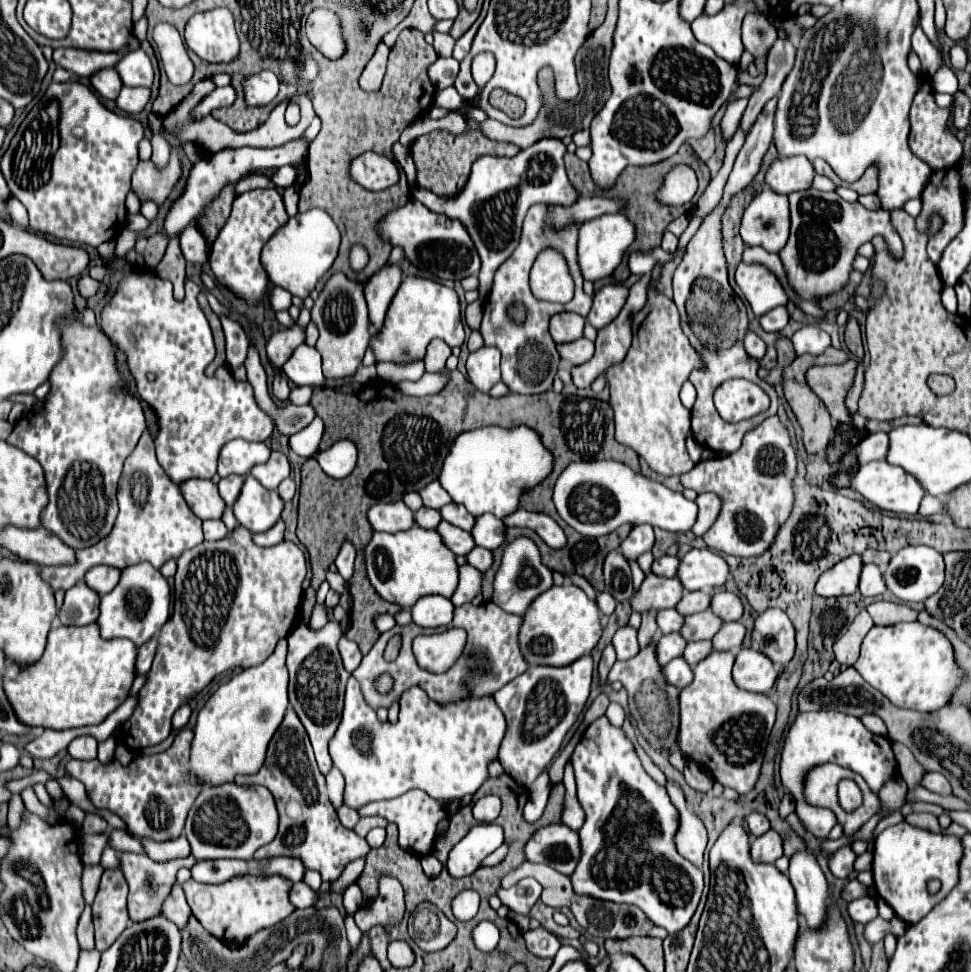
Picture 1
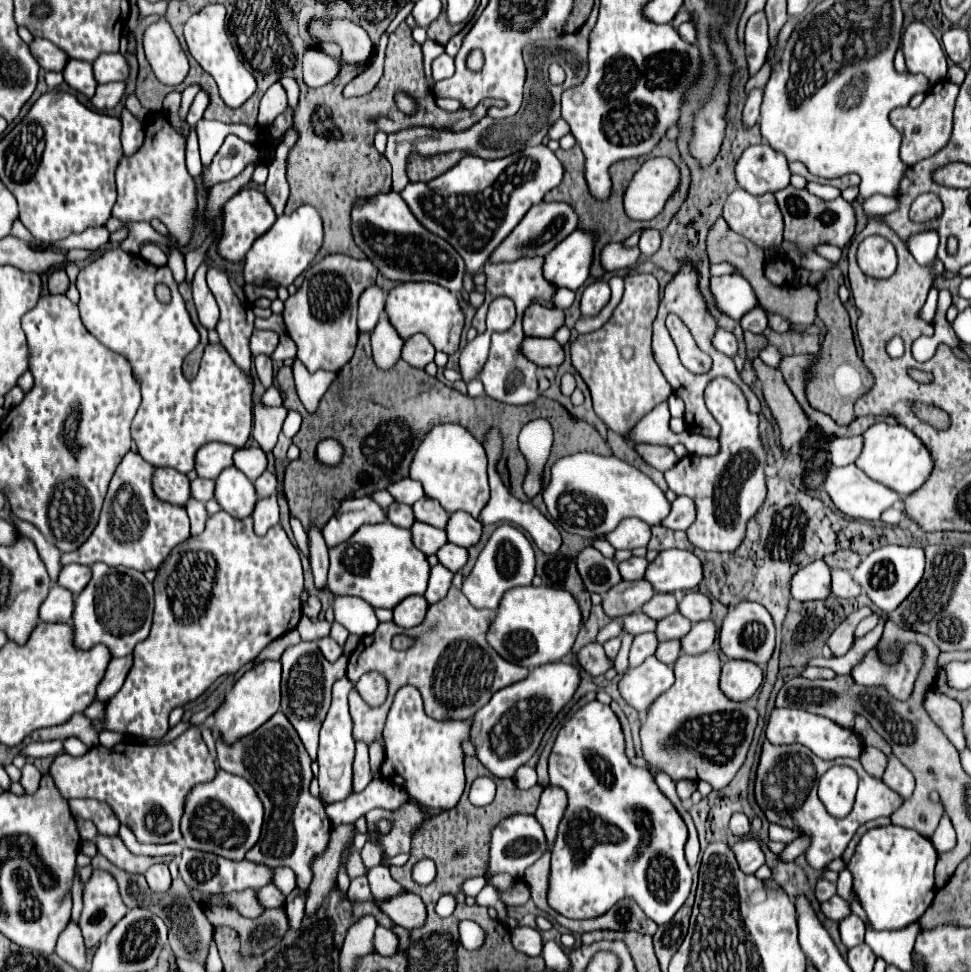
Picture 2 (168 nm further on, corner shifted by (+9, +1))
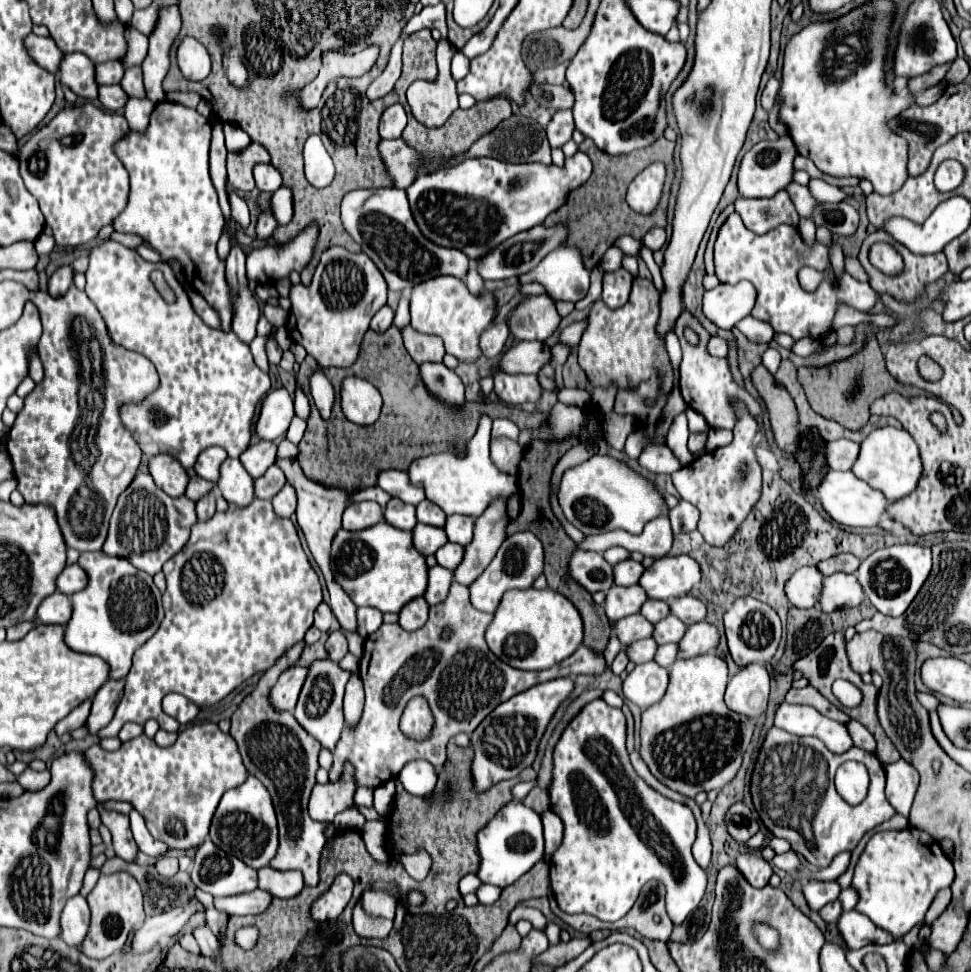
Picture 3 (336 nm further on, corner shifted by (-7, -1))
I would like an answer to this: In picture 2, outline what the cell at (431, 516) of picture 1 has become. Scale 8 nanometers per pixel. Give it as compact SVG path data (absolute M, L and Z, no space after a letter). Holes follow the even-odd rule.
M392 504L388 508L388 520L400 528L412 528L412 524L416 522L412 506L404 506L404 504Z

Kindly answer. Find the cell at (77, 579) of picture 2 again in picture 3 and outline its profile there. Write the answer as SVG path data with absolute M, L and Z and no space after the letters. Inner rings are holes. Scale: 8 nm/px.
M78 564L66 566L62 574L56 578L58 592L64 592L68 596L74 592L80 592L84 586L86 586L86 572Z

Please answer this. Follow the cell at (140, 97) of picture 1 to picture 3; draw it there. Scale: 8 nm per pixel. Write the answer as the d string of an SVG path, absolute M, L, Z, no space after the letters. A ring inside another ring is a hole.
M112 84L112 86L100 86L98 88L98 100L100 104L110 110L110 112L116 112L116 110L122 110L126 100L128 100L128 94L118 86L118 84Z

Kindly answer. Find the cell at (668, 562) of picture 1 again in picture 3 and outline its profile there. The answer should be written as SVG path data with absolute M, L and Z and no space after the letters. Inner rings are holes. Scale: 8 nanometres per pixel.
M624 560L624 562L616 564L616 566L614 566L616 586L632 586L632 584L638 584L642 572L644 572L644 566L642 566L640 562Z

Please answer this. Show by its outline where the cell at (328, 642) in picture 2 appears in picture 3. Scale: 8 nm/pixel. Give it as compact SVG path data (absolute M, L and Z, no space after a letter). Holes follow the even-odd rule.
M336 630L330 634L330 638L326 640L326 652L328 652L332 662L338 662L346 656L348 642L346 642L346 634L342 630Z

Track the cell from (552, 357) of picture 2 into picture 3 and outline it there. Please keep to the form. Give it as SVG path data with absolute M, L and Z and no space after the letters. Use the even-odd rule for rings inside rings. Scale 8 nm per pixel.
M516 342L516 346L512 344L502 354L492 372L538 374L546 362L550 362L550 348L546 348L542 342Z

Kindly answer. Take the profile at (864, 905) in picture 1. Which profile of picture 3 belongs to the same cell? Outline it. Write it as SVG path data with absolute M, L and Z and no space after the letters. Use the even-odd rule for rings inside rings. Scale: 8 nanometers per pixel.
M836 900L836 902L830 902L828 906L822 906L822 908L818 910L818 914L820 914L820 918L822 918L824 922L828 922L828 924L834 924L834 922L840 918L840 914L842 914L840 902Z

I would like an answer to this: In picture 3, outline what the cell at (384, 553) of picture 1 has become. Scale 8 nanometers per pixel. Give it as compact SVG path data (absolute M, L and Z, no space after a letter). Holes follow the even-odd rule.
M388 522L358 532L340 528L332 540L332 574L358 608L372 606L382 612L398 612L412 598L422 596L428 582L428 566L412 546L412 534Z

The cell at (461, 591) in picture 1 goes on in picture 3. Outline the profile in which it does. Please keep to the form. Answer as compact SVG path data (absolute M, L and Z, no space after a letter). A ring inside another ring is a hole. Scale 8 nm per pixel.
M442 566L428 568L428 590L424 592L424 600L430 606L436 606L446 598L450 584L452 584L452 570L446 570Z

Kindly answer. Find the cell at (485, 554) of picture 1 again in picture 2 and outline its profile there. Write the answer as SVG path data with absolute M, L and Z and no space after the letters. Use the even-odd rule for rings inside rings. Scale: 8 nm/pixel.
M444 544L440 548L440 552L438 552L438 560L448 570L460 572L466 566L466 562L468 562L468 550L466 548L460 548L456 544Z

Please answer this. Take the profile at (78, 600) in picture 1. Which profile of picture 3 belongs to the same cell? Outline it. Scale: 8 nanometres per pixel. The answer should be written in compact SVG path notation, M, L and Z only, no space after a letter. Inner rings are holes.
M54 592L48 598L44 598L44 602L36 610L36 618L42 624L66 624L70 614L72 614L70 596L62 592Z

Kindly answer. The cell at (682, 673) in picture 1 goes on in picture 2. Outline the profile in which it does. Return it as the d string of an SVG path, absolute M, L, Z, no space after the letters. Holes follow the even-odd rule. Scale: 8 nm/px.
M650 656L642 666L628 668L618 686L622 698L634 706L640 716L644 716L644 712L648 712L652 706L652 700L664 694L674 684L674 680L674 668L660 664L656 656Z

